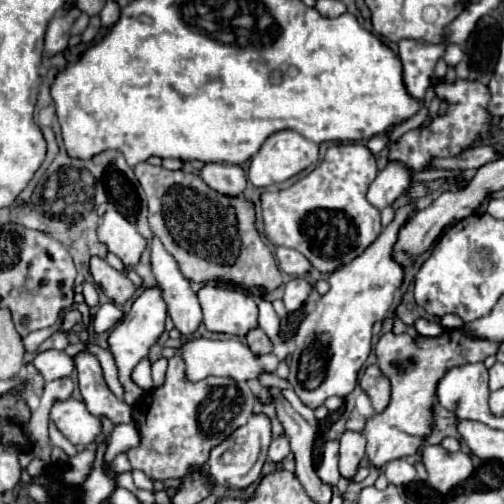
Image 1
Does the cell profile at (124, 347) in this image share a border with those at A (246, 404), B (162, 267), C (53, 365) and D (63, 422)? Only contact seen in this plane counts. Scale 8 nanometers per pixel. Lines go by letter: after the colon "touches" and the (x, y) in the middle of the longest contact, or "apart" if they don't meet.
A: touches (139, 398)
B: touches (162, 299)
C: apart
D: apart

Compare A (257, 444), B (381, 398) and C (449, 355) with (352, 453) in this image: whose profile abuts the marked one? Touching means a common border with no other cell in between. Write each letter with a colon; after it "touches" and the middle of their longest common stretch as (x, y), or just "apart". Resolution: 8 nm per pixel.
A: apart
B: apart
C: touches (366, 444)

